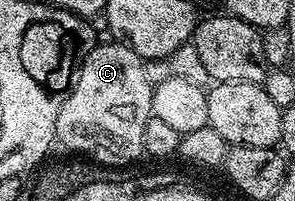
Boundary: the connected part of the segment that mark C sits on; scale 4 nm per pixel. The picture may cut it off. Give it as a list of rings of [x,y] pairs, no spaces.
[[[95,44],[94,50],[84,59],[78,82],[75,83],[74,90],[70,92],[70,97],[64,99],[64,107],[60,107],[60,115],[56,119],[56,137],[68,148],[75,149],[78,152],[75,154],[85,155],[105,166],[121,167],[143,156],[144,123],[148,123],[152,115],[154,85],[146,74],[147,62],[139,53],[132,51],[128,45],[109,44]]]

